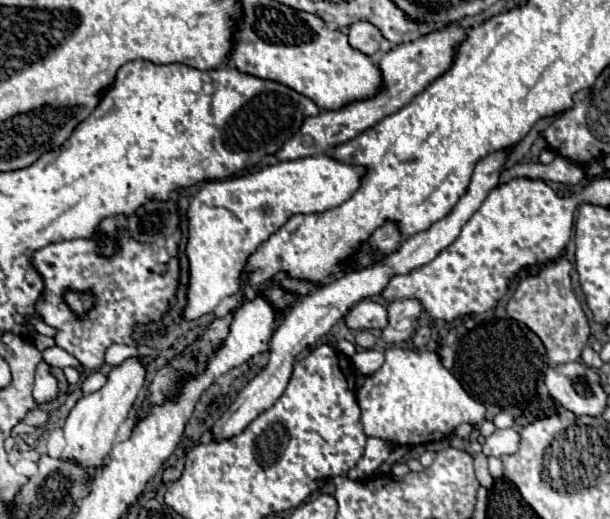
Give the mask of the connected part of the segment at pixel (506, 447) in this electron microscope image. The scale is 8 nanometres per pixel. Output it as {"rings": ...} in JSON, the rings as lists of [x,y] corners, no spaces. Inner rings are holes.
{"rings":[[[496,429],[482,443],[482,453],[486,457],[490,457],[490,455],[502,457],[502,455],[514,453],[514,451],[518,451],[518,439],[520,439],[520,435],[514,429]]]}

